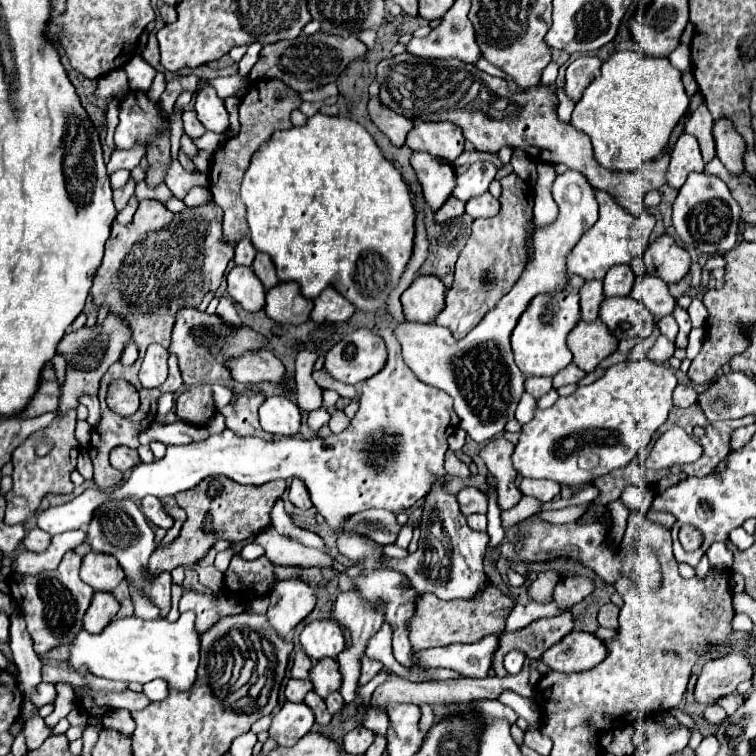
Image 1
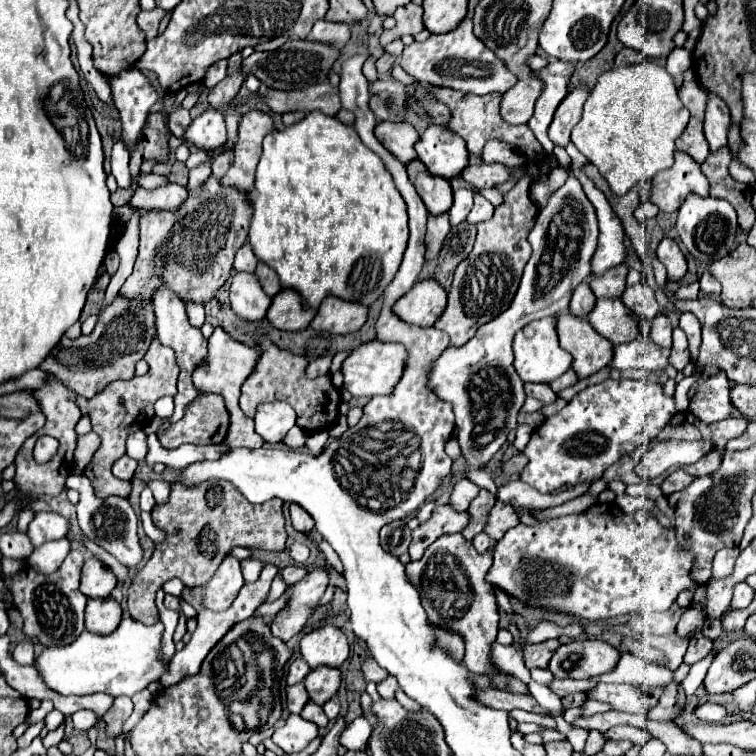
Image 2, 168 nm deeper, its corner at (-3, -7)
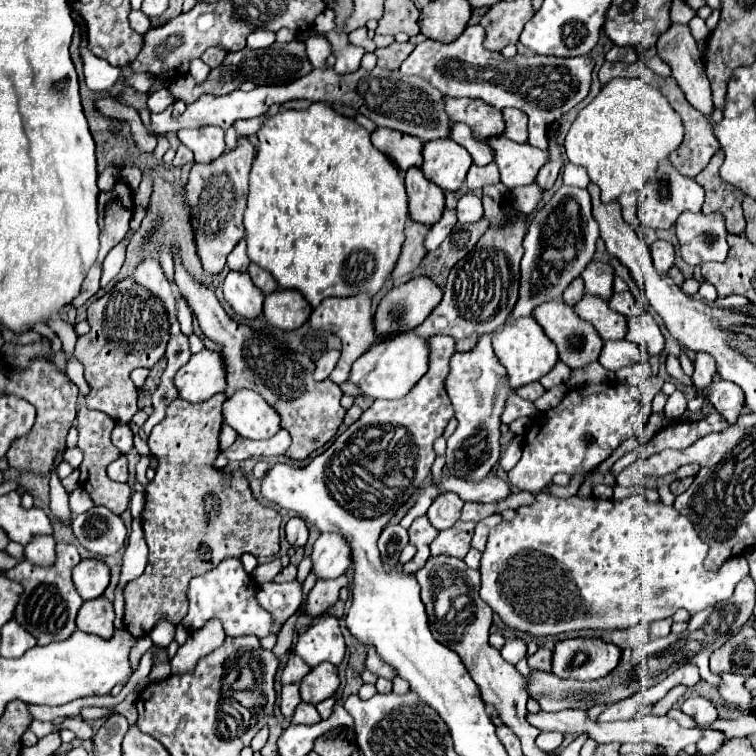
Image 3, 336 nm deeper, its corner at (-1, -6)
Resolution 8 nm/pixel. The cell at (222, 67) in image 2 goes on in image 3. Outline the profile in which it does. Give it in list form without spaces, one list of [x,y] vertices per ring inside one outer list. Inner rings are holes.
[[[213,47],[213,49],[207,49],[207,51],[201,55],[201,59],[203,59],[209,67],[215,67],[215,65],[219,65],[219,63],[223,61],[225,55],[227,55],[225,49],[221,49],[221,47]]]

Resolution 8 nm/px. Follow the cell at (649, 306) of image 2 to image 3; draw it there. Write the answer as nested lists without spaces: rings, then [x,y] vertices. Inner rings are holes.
[[[625,291],[625,293],[613,293],[613,297],[609,299],[609,305],[611,305],[613,311],[617,311],[617,313],[621,313],[625,317],[631,317],[633,315],[631,307],[635,305],[635,299],[633,299],[633,295],[629,291]]]

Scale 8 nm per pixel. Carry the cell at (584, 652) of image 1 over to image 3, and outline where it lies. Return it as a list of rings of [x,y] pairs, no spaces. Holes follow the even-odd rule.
[[[579,637],[559,641],[553,649],[553,673],[563,679],[599,679],[611,673],[621,659],[621,649],[603,639]]]

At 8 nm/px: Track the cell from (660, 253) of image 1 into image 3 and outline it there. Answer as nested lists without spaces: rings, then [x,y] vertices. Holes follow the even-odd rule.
[[[655,241],[655,243],[651,245],[651,257],[653,257],[655,269],[657,269],[659,273],[667,273],[667,271],[673,267],[673,261],[675,261],[673,245],[667,243],[667,241]]]

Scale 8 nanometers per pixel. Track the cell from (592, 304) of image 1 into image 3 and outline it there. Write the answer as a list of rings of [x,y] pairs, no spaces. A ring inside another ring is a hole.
[[[577,277],[577,279],[573,279],[573,283],[569,285],[569,289],[565,289],[565,293],[563,293],[563,301],[565,301],[567,305],[573,307],[573,305],[583,297],[583,293],[585,293],[583,281],[581,281],[581,277]]]

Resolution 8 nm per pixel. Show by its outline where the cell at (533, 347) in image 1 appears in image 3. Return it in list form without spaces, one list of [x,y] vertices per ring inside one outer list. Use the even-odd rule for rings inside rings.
[[[533,317],[511,319],[501,331],[491,333],[491,343],[493,343],[493,351],[495,351],[497,359],[507,369],[507,379],[509,379],[511,389],[539,381],[559,361],[553,341],[549,341],[549,337],[543,333],[543,329],[539,327],[539,323]]]

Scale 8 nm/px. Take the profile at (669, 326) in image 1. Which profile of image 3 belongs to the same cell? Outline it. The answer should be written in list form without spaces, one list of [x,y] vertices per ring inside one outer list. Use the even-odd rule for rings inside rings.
[[[641,313],[639,317],[629,317],[627,319],[627,341],[639,345],[649,357],[659,355],[665,347],[665,339],[659,331],[659,325],[649,313]]]

